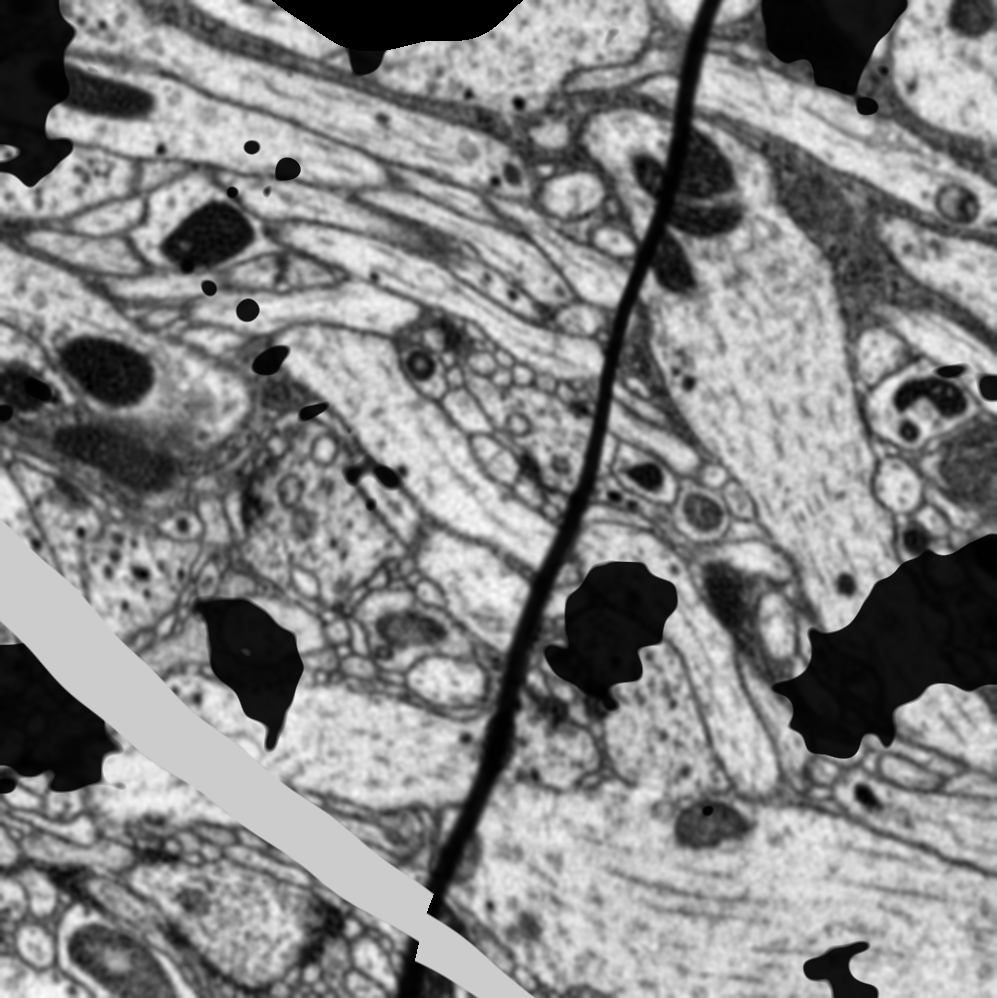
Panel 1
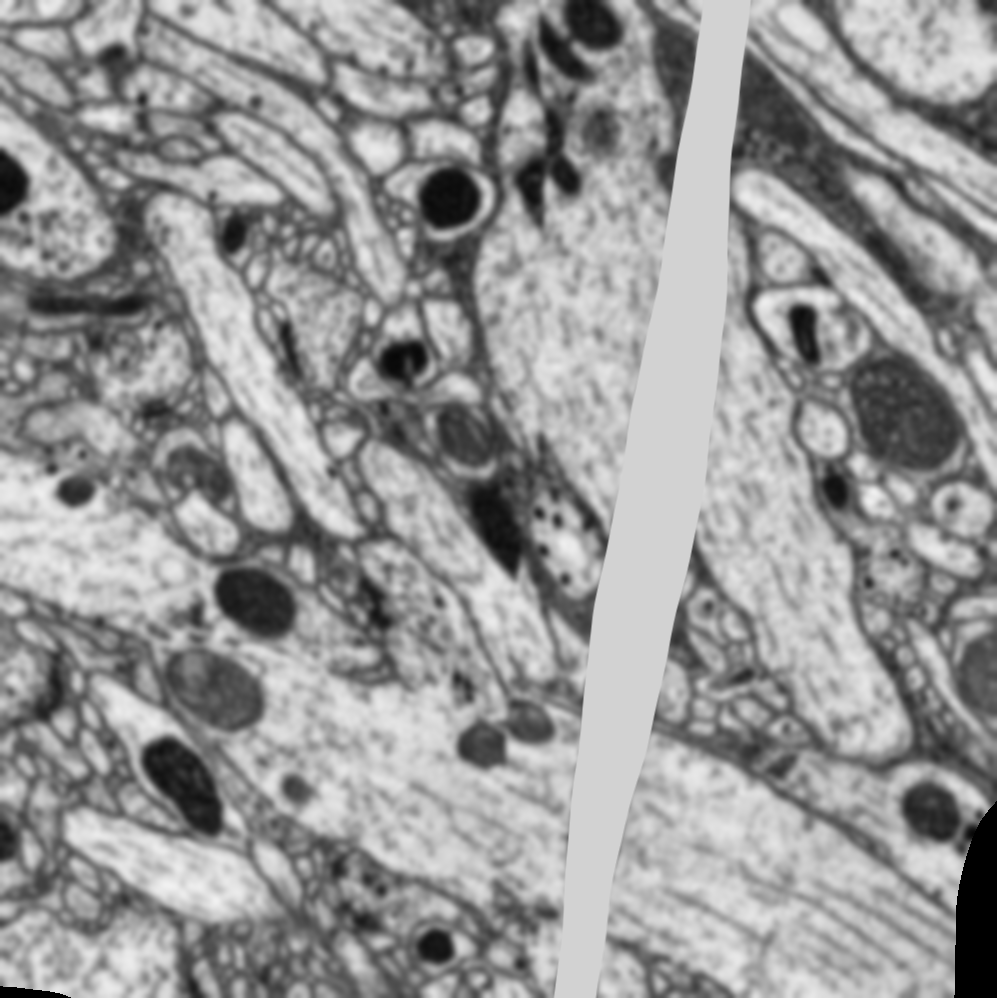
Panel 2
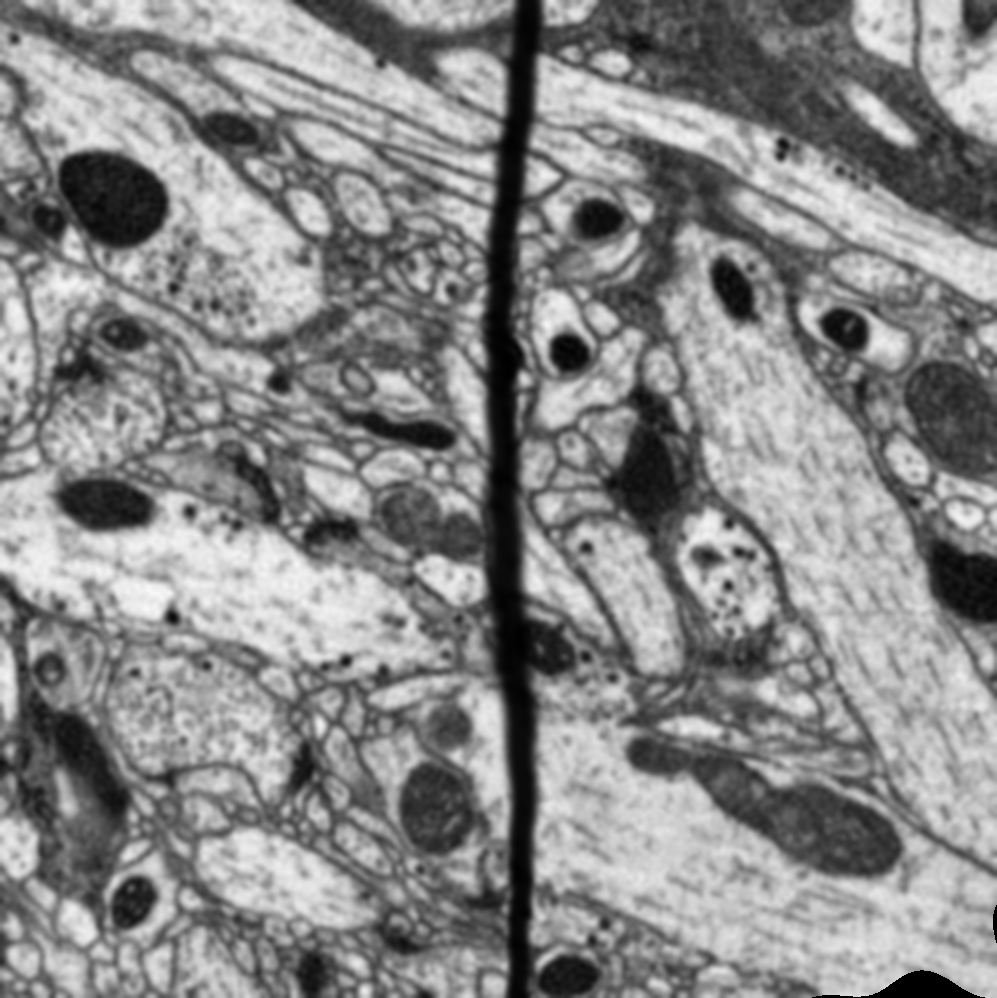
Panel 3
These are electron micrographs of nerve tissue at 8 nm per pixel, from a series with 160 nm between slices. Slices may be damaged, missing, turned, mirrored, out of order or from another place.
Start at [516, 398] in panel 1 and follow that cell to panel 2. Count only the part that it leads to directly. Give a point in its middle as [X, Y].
[323, 325]

